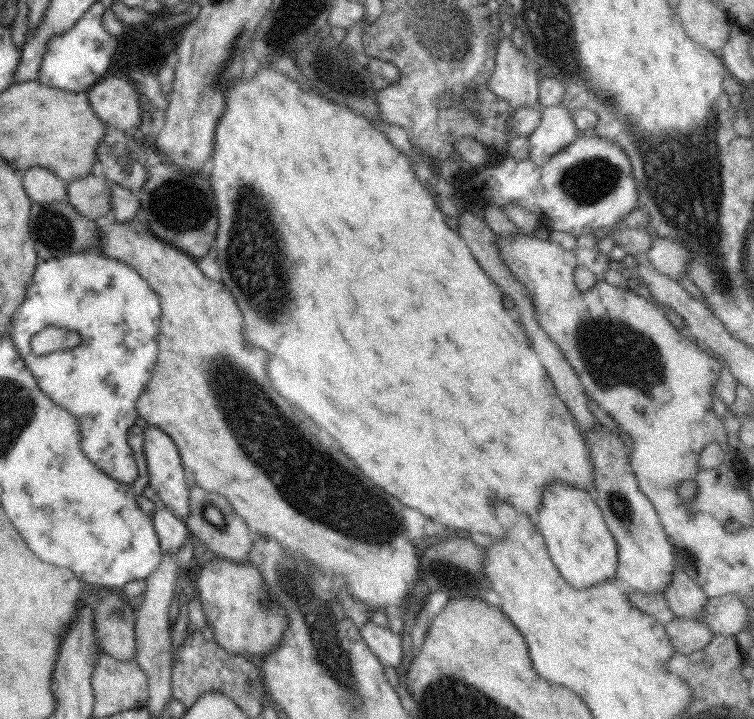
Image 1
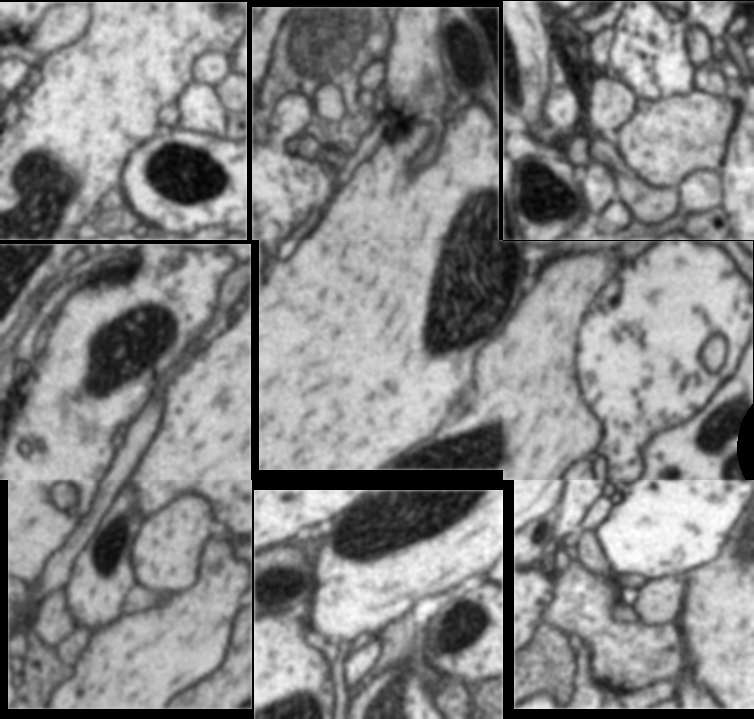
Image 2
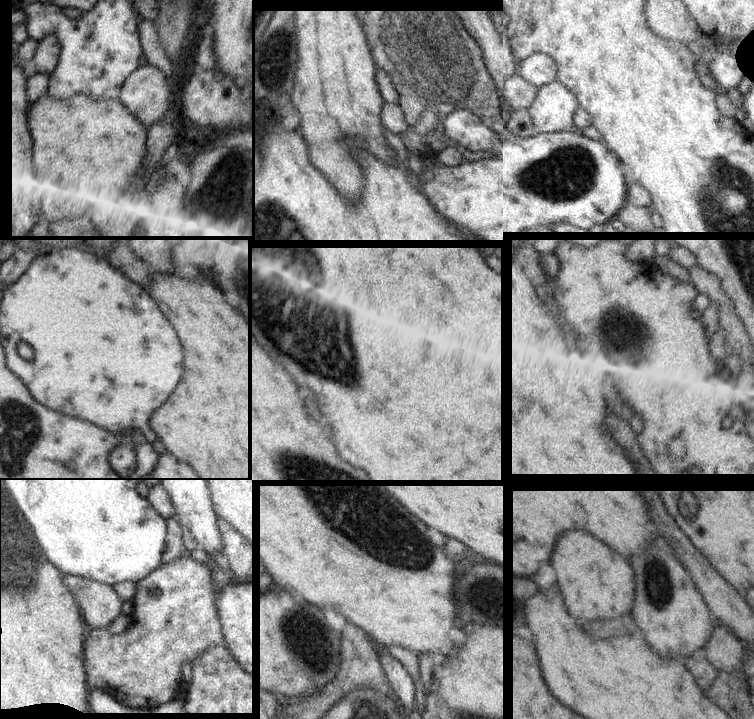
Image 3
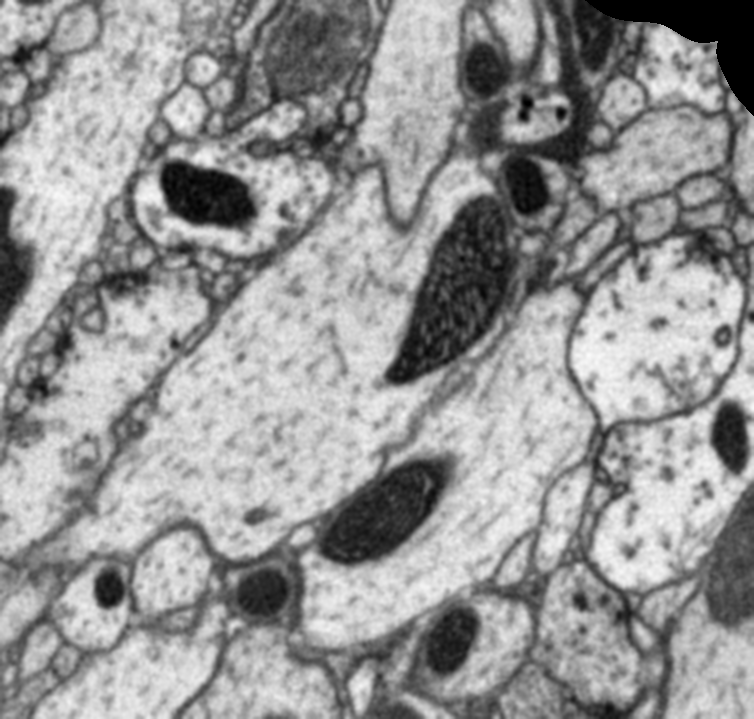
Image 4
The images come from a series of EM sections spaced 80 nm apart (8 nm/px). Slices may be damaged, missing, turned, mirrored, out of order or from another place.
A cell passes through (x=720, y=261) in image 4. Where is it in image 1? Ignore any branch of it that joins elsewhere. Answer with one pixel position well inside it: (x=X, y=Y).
(x=119, y=316)

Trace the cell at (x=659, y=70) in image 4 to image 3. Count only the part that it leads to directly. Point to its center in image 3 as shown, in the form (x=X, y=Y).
(x=101, y=51)

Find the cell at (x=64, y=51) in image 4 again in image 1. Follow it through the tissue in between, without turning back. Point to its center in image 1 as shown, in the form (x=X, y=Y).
(x=702, y=22)

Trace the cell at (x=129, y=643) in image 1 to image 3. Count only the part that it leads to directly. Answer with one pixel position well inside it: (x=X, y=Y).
(x=100, y=604)

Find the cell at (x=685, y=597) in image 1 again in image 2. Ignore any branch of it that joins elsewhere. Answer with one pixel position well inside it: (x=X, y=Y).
(x=56, y=620)

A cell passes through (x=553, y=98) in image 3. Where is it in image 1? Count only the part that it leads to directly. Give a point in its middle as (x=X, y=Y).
(x=557, y=132)

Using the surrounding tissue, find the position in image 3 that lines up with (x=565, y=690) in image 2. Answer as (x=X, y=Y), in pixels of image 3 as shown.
(x=195, y=703)

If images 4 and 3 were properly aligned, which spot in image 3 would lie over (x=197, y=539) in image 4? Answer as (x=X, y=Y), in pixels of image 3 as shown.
(x=567, y=557)

